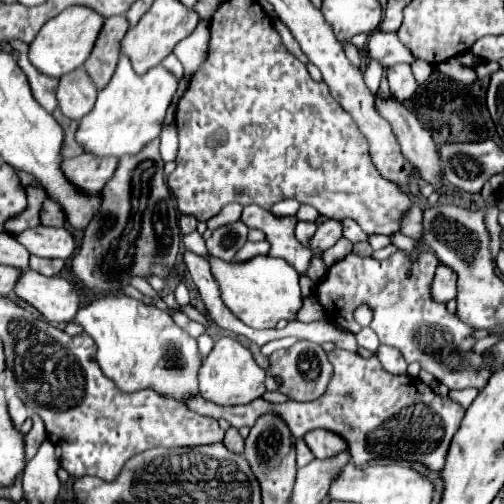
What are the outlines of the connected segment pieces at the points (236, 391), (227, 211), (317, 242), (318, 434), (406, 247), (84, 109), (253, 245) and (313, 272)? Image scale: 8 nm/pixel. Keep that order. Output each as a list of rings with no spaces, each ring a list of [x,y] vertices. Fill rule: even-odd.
[[[220,338],[212,352],[204,358],[202,368],[200,368],[200,394],[206,400],[212,400],[222,406],[236,406],[236,404],[248,404],[250,400],[260,398],[266,388],[264,388],[264,368],[260,368],[254,358],[250,356],[250,350],[242,346],[234,338]]]
[[[236,202],[226,204],[226,206],[222,208],[222,212],[210,218],[206,222],[207,227],[210,230],[215,230],[218,226],[230,224],[230,222],[238,220],[238,218],[240,218],[240,214],[242,214],[242,206],[240,206],[240,204],[236,204]]]
[[[324,220],[322,224],[318,224],[318,228],[316,228],[314,236],[310,238],[308,246],[310,246],[314,252],[322,252],[322,250],[330,248],[340,236],[342,236],[340,222],[336,222],[336,220]]]
[[[324,428],[306,432],[304,440],[316,458],[330,458],[348,446],[344,440],[340,440],[340,436],[336,436],[336,432],[328,432]]]
[[[394,232],[392,236],[390,236],[390,242],[396,246],[396,248],[400,248],[400,250],[404,250],[406,254],[416,254],[416,242],[412,240],[412,238],[408,238],[408,236],[404,236],[404,234],[400,234],[400,232]]]
[[[84,66],[62,76],[56,90],[60,110],[64,112],[66,118],[72,118],[72,120],[84,118],[94,108],[96,94],[98,94],[98,88],[92,84],[92,78],[88,76],[88,72],[84,72]]]
[[[262,240],[262,242],[246,242],[246,244],[238,250],[238,256],[234,258],[234,262],[238,262],[238,260],[250,260],[252,256],[266,254],[268,250],[270,250],[270,246],[266,244],[266,240]]]
[[[314,256],[312,258],[312,264],[308,266],[308,272],[306,272],[306,276],[314,282],[314,284],[318,284],[318,280],[322,280],[322,276],[326,276],[326,268],[324,268],[324,260],[320,258],[320,256]]]

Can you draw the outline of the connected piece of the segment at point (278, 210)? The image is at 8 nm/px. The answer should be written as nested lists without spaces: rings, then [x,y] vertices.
[[[288,198],[288,200],[276,202],[276,204],[270,208],[270,212],[276,214],[276,216],[294,216],[294,214],[298,212],[298,208],[300,208],[300,204],[298,204],[296,200]]]

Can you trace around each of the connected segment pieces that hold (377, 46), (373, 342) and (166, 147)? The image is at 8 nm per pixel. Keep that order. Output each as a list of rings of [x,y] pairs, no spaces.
[[[376,30],[368,40],[368,52],[370,58],[378,58],[384,66],[392,66],[396,62],[408,62],[412,64],[416,56],[412,56],[410,48],[406,48],[396,32],[380,32]]]
[[[362,328],[362,330],[356,334],[356,340],[358,340],[358,346],[362,346],[362,348],[366,348],[366,350],[376,352],[376,348],[378,348],[378,338],[376,338],[376,334],[374,334],[372,328]]]
[[[166,126],[160,134],[160,154],[164,162],[170,162],[178,156],[178,134],[176,126]]]

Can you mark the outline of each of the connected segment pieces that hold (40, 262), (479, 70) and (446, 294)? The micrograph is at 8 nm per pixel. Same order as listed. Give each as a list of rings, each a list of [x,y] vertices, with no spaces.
[[[30,256],[30,270],[36,270],[44,276],[56,276],[64,268],[64,260],[48,260],[40,256]]]
[[[480,62],[480,64],[474,66],[474,72],[476,72],[478,80],[484,78],[484,76],[492,76],[496,70],[498,70],[498,62]]]
[[[440,264],[430,284],[430,292],[432,292],[432,300],[440,304],[450,302],[456,296],[456,274],[448,266]]]

